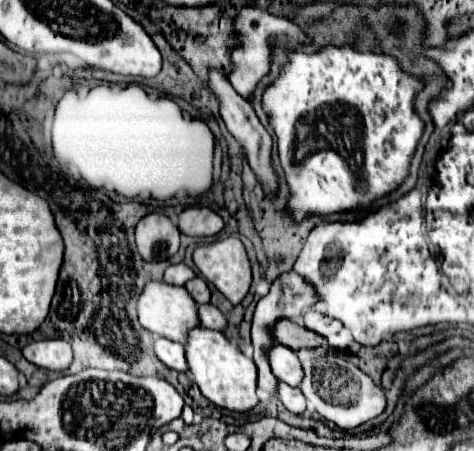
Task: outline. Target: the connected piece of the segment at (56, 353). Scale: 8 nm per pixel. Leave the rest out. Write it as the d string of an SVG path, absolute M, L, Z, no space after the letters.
M44 339L34 341L22 349L24 357L34 363L36 367L50 369L50 371L68 371L74 355L72 347L64 339Z

